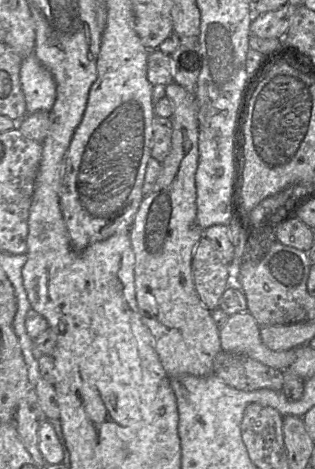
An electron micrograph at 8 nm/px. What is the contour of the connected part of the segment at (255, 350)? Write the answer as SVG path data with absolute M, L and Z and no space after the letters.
M248 312L229 316L220 329L221 349L246 355L269 367L286 371L295 360L296 349L272 351L261 340L260 326Z

